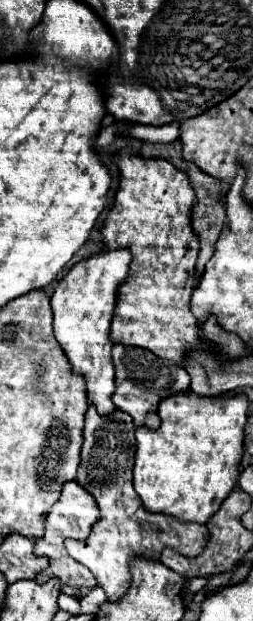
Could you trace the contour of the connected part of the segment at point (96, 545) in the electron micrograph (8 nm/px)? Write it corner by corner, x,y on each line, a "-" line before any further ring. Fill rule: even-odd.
91,405
85,413
81,465
77,469
77,483
85,487
97,501
101,511
87,539
65,539
69,555
85,565
97,579
97,585
107,595
107,601
117,601
129,589
129,559
135,555
157,557
165,547
181,551
183,555
199,555
205,547
207,527
201,523
183,523
165,513
147,511
133,489
135,463
135,429
133,417
121,409
109,415
99,415

